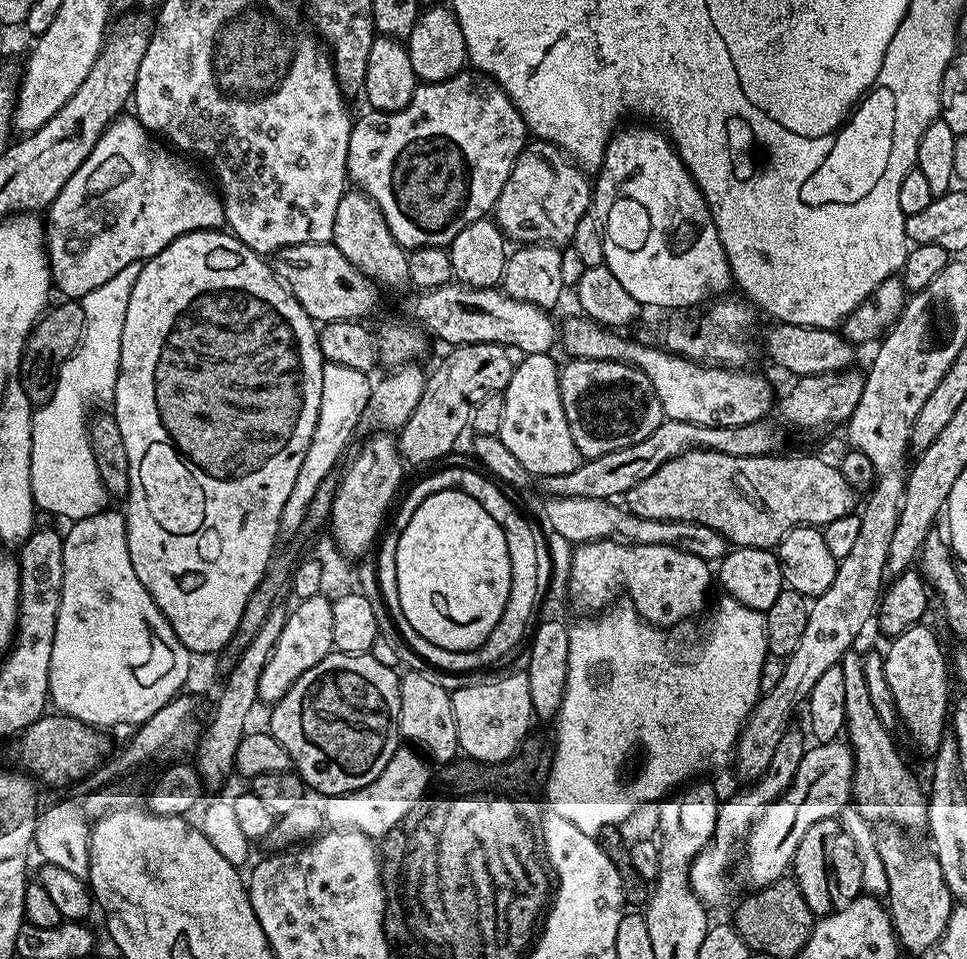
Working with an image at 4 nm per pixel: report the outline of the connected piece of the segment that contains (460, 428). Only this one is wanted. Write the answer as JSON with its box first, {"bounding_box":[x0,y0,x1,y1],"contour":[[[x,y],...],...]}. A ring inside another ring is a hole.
{"bounding_box":[398,343,514,465],"contour":[[[474,343],[457,345],[427,375],[422,398],[414,414],[398,429],[400,455],[409,465],[440,460],[469,427],[475,408],[487,395],[502,392],[512,377],[514,360],[503,345]],[[412,463],[412,464],[411,464]]]}

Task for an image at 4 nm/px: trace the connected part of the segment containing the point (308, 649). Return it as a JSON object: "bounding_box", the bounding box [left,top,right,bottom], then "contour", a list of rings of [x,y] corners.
{"bounding_box":[258,594,334,706],"contour":[[[319,594],[299,601],[289,611],[286,626],[282,626],[282,634],[278,634],[278,642],[268,654],[268,661],[262,670],[262,678],[258,678],[258,697],[265,705],[271,706],[281,700],[290,690],[290,686],[310,666],[318,666],[322,658],[326,658],[334,651],[334,622],[332,621],[332,600]]]}

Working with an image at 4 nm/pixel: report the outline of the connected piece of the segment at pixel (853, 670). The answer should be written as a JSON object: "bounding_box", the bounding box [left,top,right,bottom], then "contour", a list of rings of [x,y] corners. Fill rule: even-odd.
{"bounding_box":[839,650,928,830],"contour":[[[849,650],[839,662],[842,670],[842,678],[846,682],[846,740],[852,750],[852,800],[855,807],[859,808],[863,816],[873,822],[891,822],[905,830],[912,828],[923,829],[928,822],[928,797],[925,789],[920,788],[916,776],[904,765],[896,744],[892,741],[893,733],[880,721],[878,713],[870,699],[870,693],[866,686],[866,674],[861,653]]]}

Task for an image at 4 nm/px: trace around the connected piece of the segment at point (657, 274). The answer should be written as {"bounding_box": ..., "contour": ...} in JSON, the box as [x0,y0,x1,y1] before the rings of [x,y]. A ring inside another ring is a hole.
{"bounding_box":[594,127,733,306],"contour":[[[648,127],[613,132],[598,169],[600,177],[594,180],[594,208],[604,221],[604,263],[641,306],[703,305],[733,287],[726,250],[684,159],[659,127]]]}

